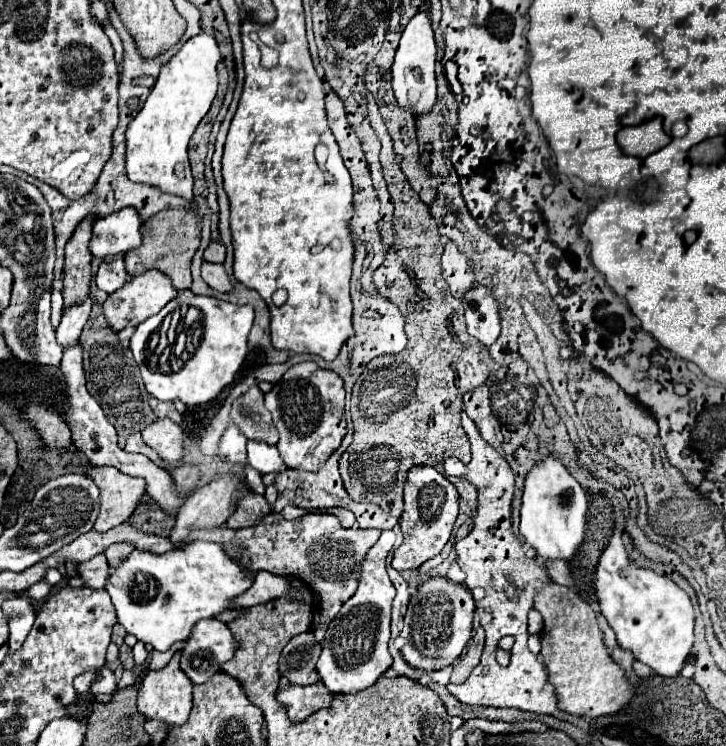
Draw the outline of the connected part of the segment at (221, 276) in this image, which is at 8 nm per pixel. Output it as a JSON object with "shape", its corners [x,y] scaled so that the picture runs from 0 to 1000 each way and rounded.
{"shape":[[[281,351],[278,354],[278,373],[289,386],[295,386],[300,391],[317,391],[320,389],[320,378],[317,378],[306,354]]]}

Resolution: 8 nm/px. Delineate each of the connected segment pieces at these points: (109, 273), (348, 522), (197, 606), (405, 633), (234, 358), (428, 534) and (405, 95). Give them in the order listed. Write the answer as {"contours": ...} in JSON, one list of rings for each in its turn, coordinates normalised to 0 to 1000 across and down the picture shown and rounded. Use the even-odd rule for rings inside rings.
{"contours":[[[[160,340],[152,346],[143,346],[143,351],[135,359],[132,367],[132,383],[149,394],[160,391],[174,378],[174,362],[171,362],[171,340]]],[[[460,681],[460,689],[471,700],[471,705],[477,705],[477,708],[488,708],[490,705],[490,694],[488,694],[488,689],[482,684],[477,684],[477,681]]],[[[262,727],[229,743],[185,737],[163,759],[152,761],[146,794],[174,847],[226,874],[240,861],[256,858],[273,831],[295,828],[314,818],[317,807],[344,786],[342,764],[317,748],[303,729]]],[[[598,772],[581,780],[573,796],[565,802],[562,820],[556,826],[556,842],[551,847],[556,855],[556,866],[551,871],[556,885],[567,895],[579,898],[606,898],[625,890],[647,858],[653,815],[653,802],[639,783],[623,780],[612,772]]],[[[251,389],[245,399],[229,408],[218,421],[187,437],[179,453],[179,469],[193,493],[201,523],[226,539],[251,536],[256,544],[275,544],[298,534],[331,496],[342,472],[342,445],[350,432],[347,410],[325,410],[289,397],[270,397],[262,389]],[[229,424],[237,424],[234,442],[229,445],[231,461],[220,477],[207,464],[212,440],[220,440]]],[[[567,625],[556,646],[556,686],[551,694],[556,727],[543,740],[540,759],[545,764],[567,764],[579,761],[587,751],[606,743],[606,737],[612,735],[612,729],[623,716],[628,694],[631,694],[631,660],[617,646],[617,641],[603,635],[592,625]]],[[[576,16],[556,38],[540,86],[540,115],[543,115],[545,134],[554,145],[567,147],[573,155],[592,150],[592,145],[601,139],[598,88],[601,88],[601,54],[595,40],[595,27],[590,24],[587,16]]]]}

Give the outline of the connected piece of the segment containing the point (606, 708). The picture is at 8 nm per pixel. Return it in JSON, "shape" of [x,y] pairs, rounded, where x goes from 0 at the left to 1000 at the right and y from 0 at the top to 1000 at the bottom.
{"shape":[[[752,783],[736,799],[736,815],[749,828],[747,882],[755,901],[755,912],[769,930],[769,946],[793,960],[835,960],[854,954],[873,933],[873,922],[865,914],[860,895],[854,895],[832,866],[829,845],[824,842],[821,820],[791,791],[771,783]]]}

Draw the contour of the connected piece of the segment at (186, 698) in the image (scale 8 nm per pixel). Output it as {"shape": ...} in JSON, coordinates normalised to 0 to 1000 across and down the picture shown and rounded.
{"shape":[[[248,874],[240,877],[240,882],[231,887],[229,895],[218,901],[204,901],[196,912],[193,928],[190,928],[190,952],[204,965],[218,965],[231,973],[251,973],[259,965],[259,957],[264,952],[264,914],[256,909],[256,903],[245,893]]]}

